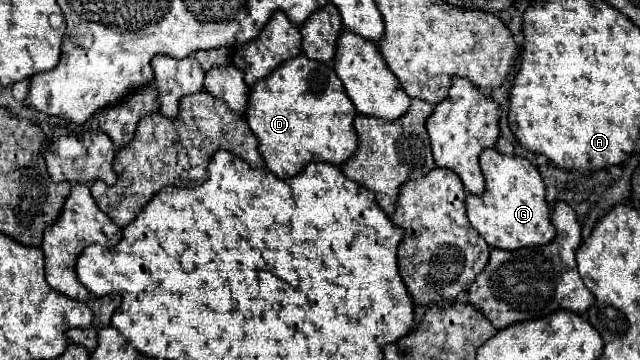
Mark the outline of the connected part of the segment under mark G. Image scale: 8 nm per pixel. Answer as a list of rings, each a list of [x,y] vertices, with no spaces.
[[[495,148],[483,150],[479,162],[487,186],[481,196],[465,196],[465,210],[471,226],[485,238],[485,242],[503,250],[543,246],[551,242],[555,238],[555,228],[549,218],[545,184],[537,166],[533,166],[527,158],[517,154],[501,154]]]

